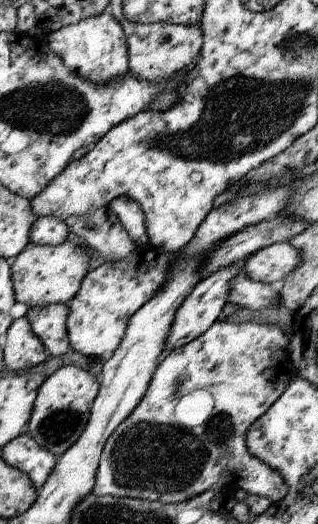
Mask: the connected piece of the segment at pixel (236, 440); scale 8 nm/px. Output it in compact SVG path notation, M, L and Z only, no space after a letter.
M217 321L202 336L190 341L183 347L165 353L157 365L157 371L154 372L153 379L150 381L146 395L142 397L141 403L137 405L129 417L126 417L125 421L122 421L114 429L114 433L106 441L105 448L102 451L102 459L98 465L93 494L96 496L113 496L118 498L138 497L139 499L149 499L149 501L159 500L168 504L174 504L185 501L190 497L198 496L208 489L218 487L222 482L227 481L227 469L232 469L235 472L237 484L247 491L247 493L270 499L272 502L282 500L286 496L288 483L269 464L249 453L246 444L246 435L249 428L254 424L254 421L257 421L279 399L279 396L283 395L283 392L287 389L288 384L292 382L292 379L296 376L299 377L298 371L290 358L290 342L291 339L275 324Z

